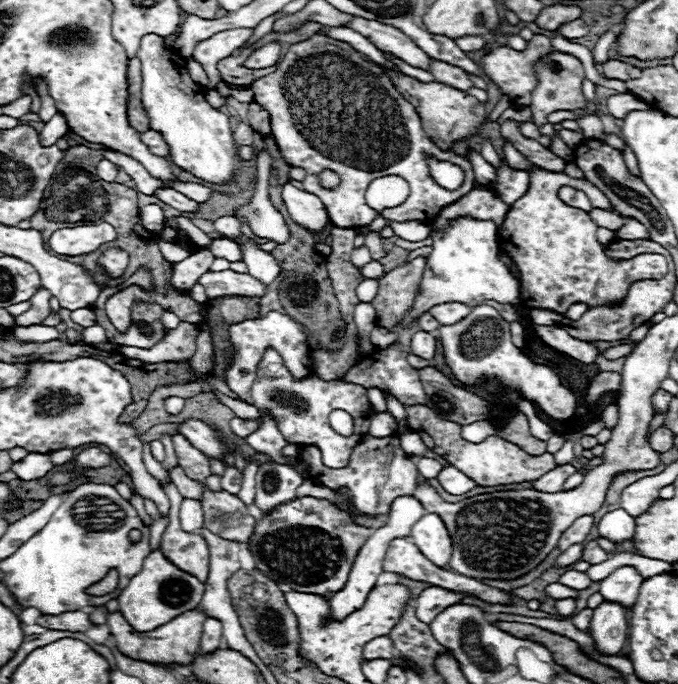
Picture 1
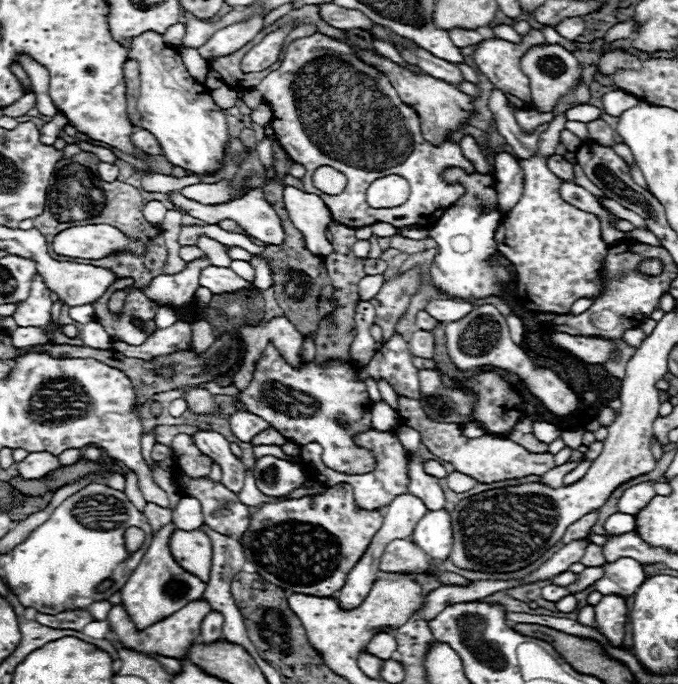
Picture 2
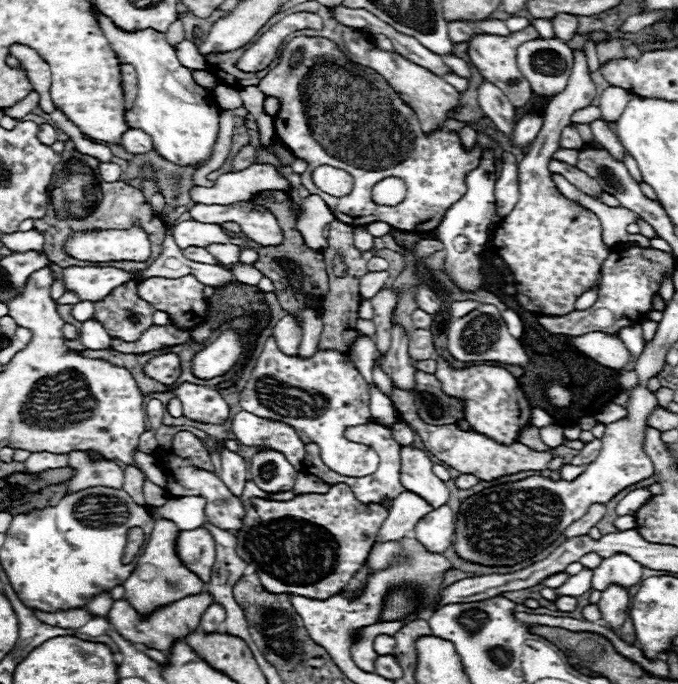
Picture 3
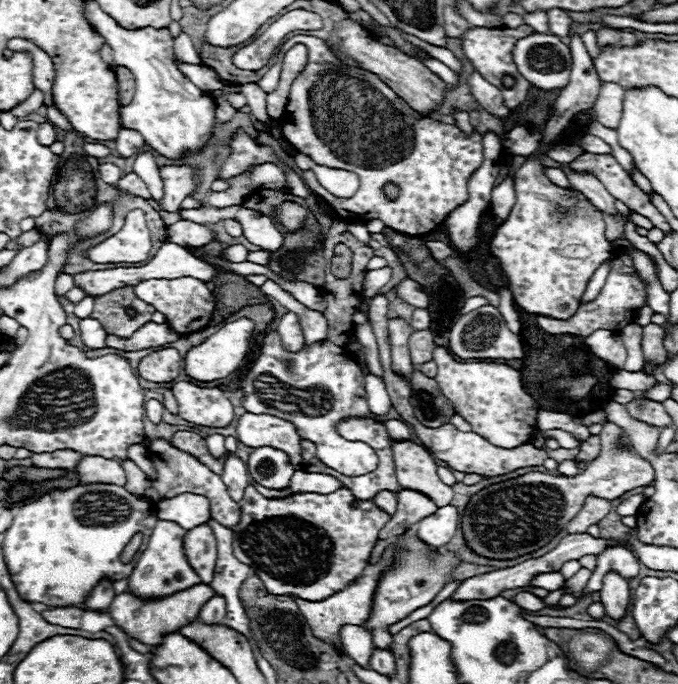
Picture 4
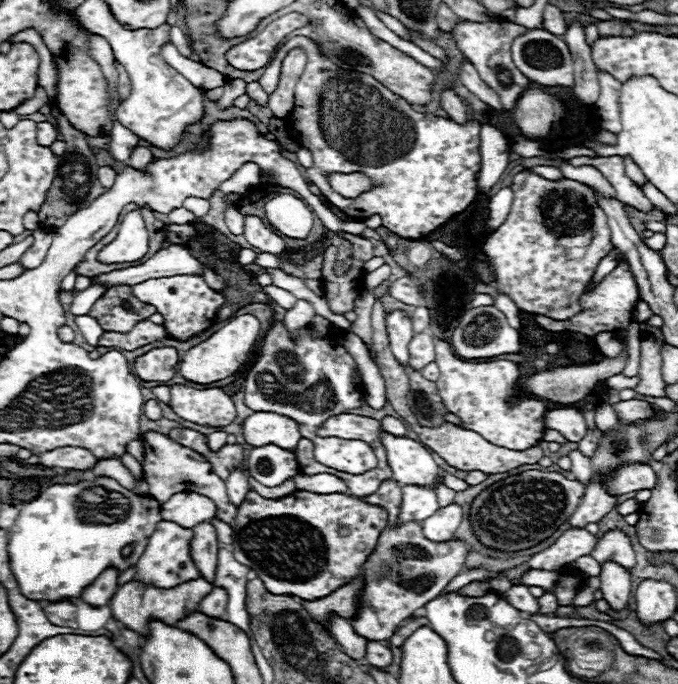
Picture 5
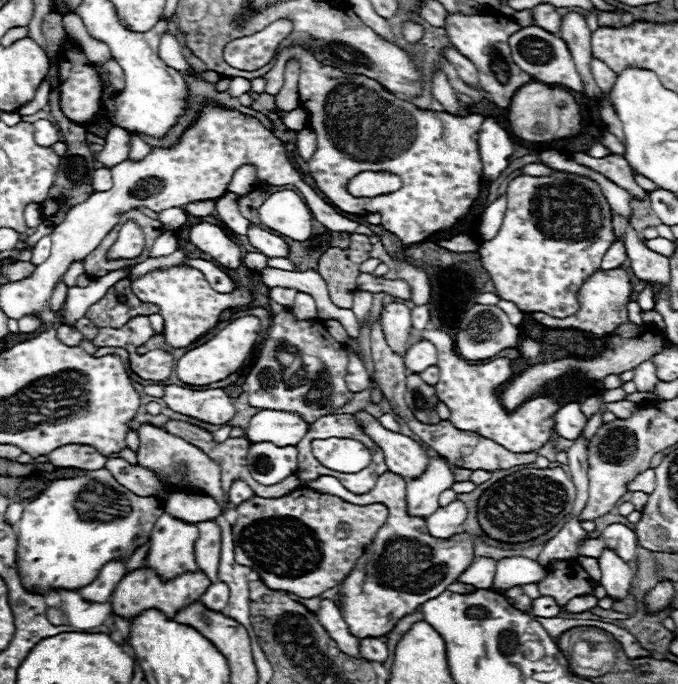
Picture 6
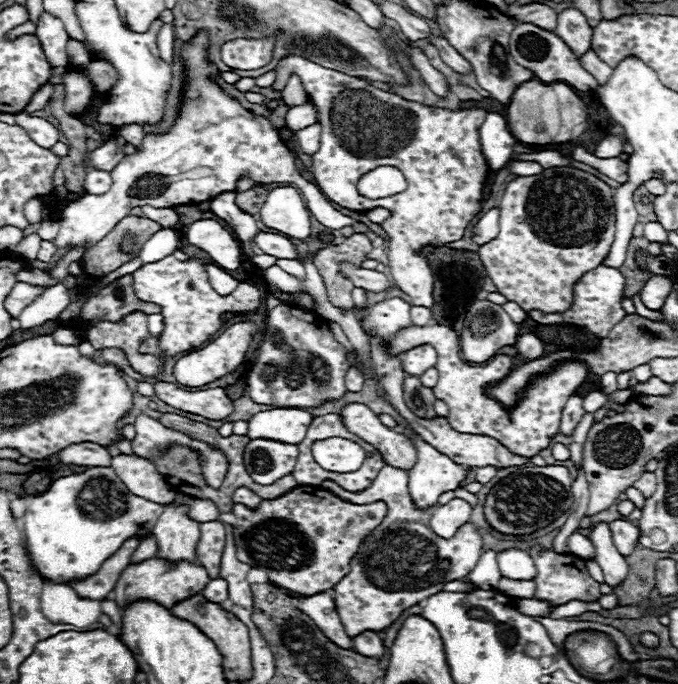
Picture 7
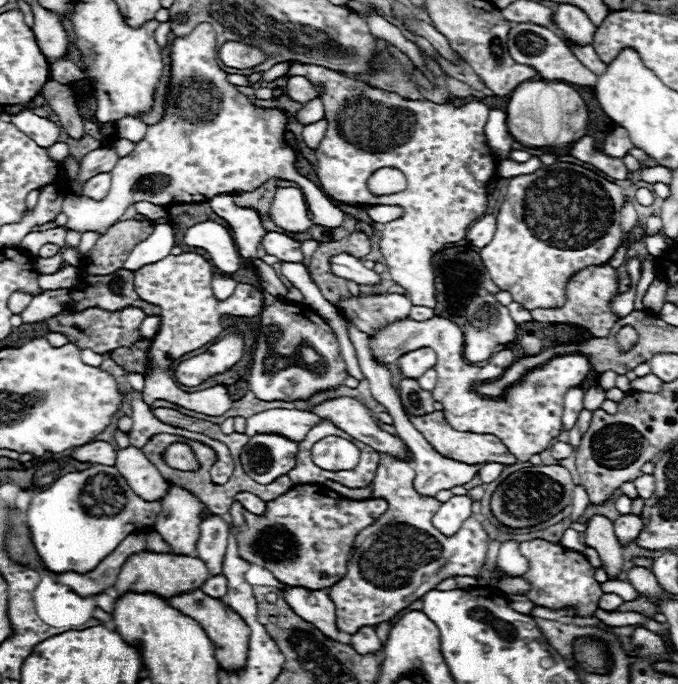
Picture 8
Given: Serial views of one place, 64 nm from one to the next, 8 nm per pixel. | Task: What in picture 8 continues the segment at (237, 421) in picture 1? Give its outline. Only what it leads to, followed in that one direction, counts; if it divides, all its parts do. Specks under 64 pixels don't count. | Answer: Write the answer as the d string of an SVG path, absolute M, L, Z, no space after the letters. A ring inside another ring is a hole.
M274 408L260 414L254 414L246 420L246 434L278 434L288 440L300 442L304 440L306 432L312 424L320 422L320 418L306 410L288 410L288 408Z

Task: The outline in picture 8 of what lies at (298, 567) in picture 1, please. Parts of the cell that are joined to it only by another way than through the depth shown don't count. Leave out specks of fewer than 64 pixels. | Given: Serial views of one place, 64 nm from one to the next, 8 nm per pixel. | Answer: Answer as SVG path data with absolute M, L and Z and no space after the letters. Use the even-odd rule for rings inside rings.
M296 484L282 496L266 502L266 512L263 516L256 516L246 512L240 502L230 506L232 514L232 532L238 542L238 554L248 560L250 564L258 564L272 572L272 576L292 588L306 588L306 590L324 590L340 582L348 572L348 554L352 548L354 538L368 526L372 526L388 508L388 502L378 500L348 500L326 486L314 484ZM278 531L285 531L286 536L274 536Z

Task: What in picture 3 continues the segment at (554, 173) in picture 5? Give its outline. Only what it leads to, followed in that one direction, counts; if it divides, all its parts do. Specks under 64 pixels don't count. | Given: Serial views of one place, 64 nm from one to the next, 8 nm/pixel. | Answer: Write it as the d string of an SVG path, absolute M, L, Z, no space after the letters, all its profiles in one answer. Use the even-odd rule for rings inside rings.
M552 173L552 178L557 188L572 202L580 204L582 208L588 208L590 212L594 212L600 222L602 222L602 238L608 246L616 246L616 244L624 244L624 230L628 224L634 222L636 214L626 210L626 208L612 208L606 206L602 202L598 202L596 198L580 192L574 184L570 184L563 176Z

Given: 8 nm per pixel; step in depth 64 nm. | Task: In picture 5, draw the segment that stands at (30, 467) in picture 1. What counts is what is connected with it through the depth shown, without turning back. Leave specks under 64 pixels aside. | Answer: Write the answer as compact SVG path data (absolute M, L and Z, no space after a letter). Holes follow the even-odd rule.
M72 446L38 454L38 460L42 466L66 468L66 470L86 470L92 464L96 464L96 456L92 456L84 448L72 448Z

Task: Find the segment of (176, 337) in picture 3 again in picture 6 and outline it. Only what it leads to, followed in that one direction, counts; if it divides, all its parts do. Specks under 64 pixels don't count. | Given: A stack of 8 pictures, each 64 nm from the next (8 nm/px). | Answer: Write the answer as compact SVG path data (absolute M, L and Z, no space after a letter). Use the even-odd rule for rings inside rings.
M138 316L130 320L124 328L100 328L98 336L92 340L94 346L120 346L126 348L130 354L136 352L138 346L148 342L154 336L154 328L148 322L148 316Z

